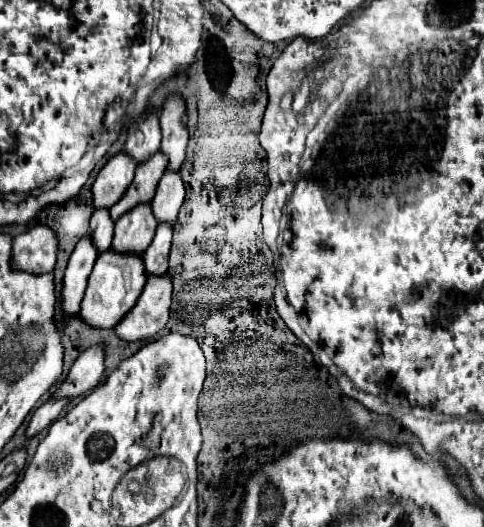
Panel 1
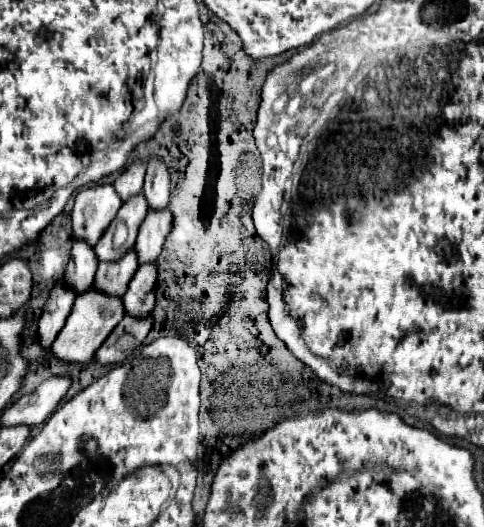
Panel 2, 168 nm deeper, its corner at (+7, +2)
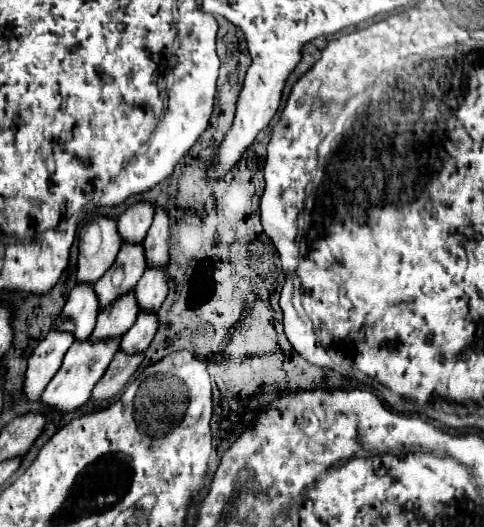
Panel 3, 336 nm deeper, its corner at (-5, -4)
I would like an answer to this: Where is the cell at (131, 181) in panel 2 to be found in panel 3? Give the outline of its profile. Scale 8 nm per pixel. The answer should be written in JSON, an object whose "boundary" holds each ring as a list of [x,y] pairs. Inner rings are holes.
{"boundary":[[[138,201],[130,205],[118,217],[122,241],[142,241],[148,227],[152,225],[152,215],[154,215],[154,207],[150,201]]]}

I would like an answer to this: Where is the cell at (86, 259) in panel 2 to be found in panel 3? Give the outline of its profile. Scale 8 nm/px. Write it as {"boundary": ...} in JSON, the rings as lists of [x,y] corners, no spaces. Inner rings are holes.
{"boundary":[[[76,283],[60,317],[54,321],[54,327],[72,331],[76,339],[86,339],[96,325],[98,307],[100,303],[94,287],[90,287],[90,283]]]}

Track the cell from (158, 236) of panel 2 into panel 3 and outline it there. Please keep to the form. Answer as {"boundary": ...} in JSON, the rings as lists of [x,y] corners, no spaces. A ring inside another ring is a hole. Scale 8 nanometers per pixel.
{"boundary":[[[146,267],[142,279],[138,281],[138,285],[134,289],[140,311],[144,311],[144,307],[158,307],[160,309],[164,297],[168,295],[168,281],[166,279],[168,279],[166,267]]]}

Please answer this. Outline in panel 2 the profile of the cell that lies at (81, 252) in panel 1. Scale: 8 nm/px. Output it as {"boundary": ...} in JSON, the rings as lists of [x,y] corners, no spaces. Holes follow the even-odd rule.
{"boundary":[[[58,281],[56,287],[50,291],[48,303],[38,321],[38,341],[42,349],[48,349],[54,343],[56,335],[66,323],[66,317],[72,311],[74,299],[76,295],[68,287],[64,287],[64,281]]]}

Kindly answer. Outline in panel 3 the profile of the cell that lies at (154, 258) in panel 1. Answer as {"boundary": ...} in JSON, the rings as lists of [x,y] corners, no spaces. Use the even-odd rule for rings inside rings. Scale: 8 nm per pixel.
{"boundary":[[[140,311],[140,315],[136,317],[136,323],[124,333],[120,349],[128,349],[128,353],[146,351],[158,327],[160,327],[160,317],[156,311]]]}

